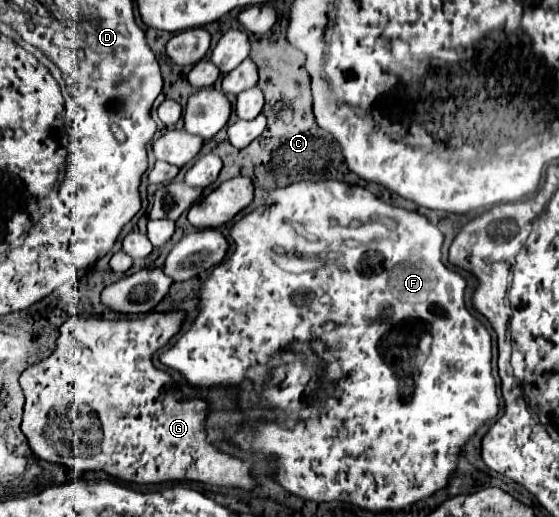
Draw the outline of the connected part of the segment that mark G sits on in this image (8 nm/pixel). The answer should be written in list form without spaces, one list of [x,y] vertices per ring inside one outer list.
[[[146,313],[144,315],[119,317],[114,321],[106,321],[106,319],[100,317],[85,317],[80,314],[70,317],[60,327],[58,345],[56,345],[54,353],[46,359],[34,363],[32,367],[28,367],[20,375],[20,385],[22,385],[24,397],[26,397],[24,415],[22,415],[22,433],[28,437],[30,449],[40,459],[46,459],[50,463],[64,463],[64,465],[68,465],[76,471],[106,471],[108,475],[120,477],[122,481],[130,481],[130,483],[162,483],[162,481],[172,481],[172,479],[188,479],[188,481],[202,481],[202,483],[210,483],[210,485],[230,485],[230,487],[252,489],[254,479],[248,473],[248,465],[242,463],[240,459],[234,459],[226,453],[220,453],[212,445],[212,439],[204,433],[202,421],[206,417],[206,403],[202,403],[202,401],[180,403],[178,397],[174,395],[170,375],[166,375],[164,371],[158,371],[152,365],[152,355],[156,353],[156,349],[160,349],[162,345],[166,345],[170,341],[170,337],[180,329],[182,319],[184,319],[182,313]]]

